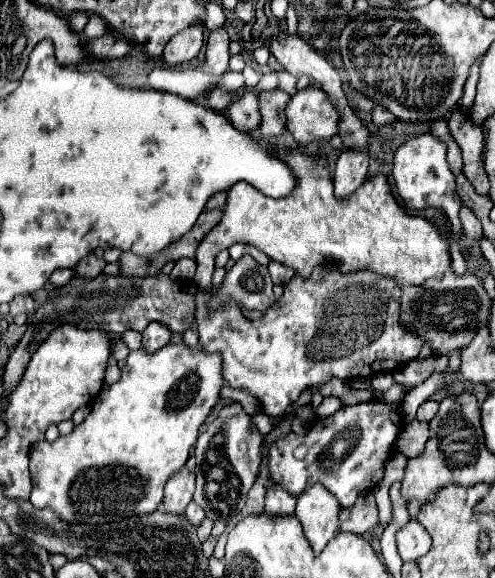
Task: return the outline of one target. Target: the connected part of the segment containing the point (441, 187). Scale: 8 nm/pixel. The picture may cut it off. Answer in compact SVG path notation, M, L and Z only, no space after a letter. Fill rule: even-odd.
M420 134L420 136L412 136L410 140L406 140L394 152L392 178L394 178L396 190L402 196L406 208L410 208L410 210L438 208L438 210L444 210L448 216L452 216L453 240L452 248L450 248L452 268L456 274L464 274L467 271L467 262L458 242L462 228L458 210L460 210L462 202L460 202L460 198L456 194L454 174L452 174L452 170L450 170L450 166L446 162L446 146L444 146L444 142L440 142L438 138L434 138L430 134Z

